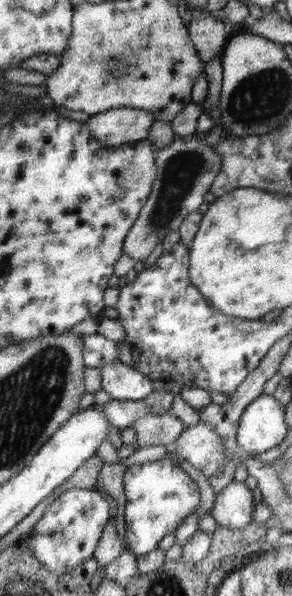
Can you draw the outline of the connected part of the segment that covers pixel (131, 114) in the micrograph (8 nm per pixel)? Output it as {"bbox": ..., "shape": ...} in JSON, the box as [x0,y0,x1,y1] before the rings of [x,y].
{"bbox":[87,108,154,147],"shape":[[[133,108],[109,110],[91,116],[87,121],[94,139],[112,147],[147,139],[154,122],[153,113]]]}

